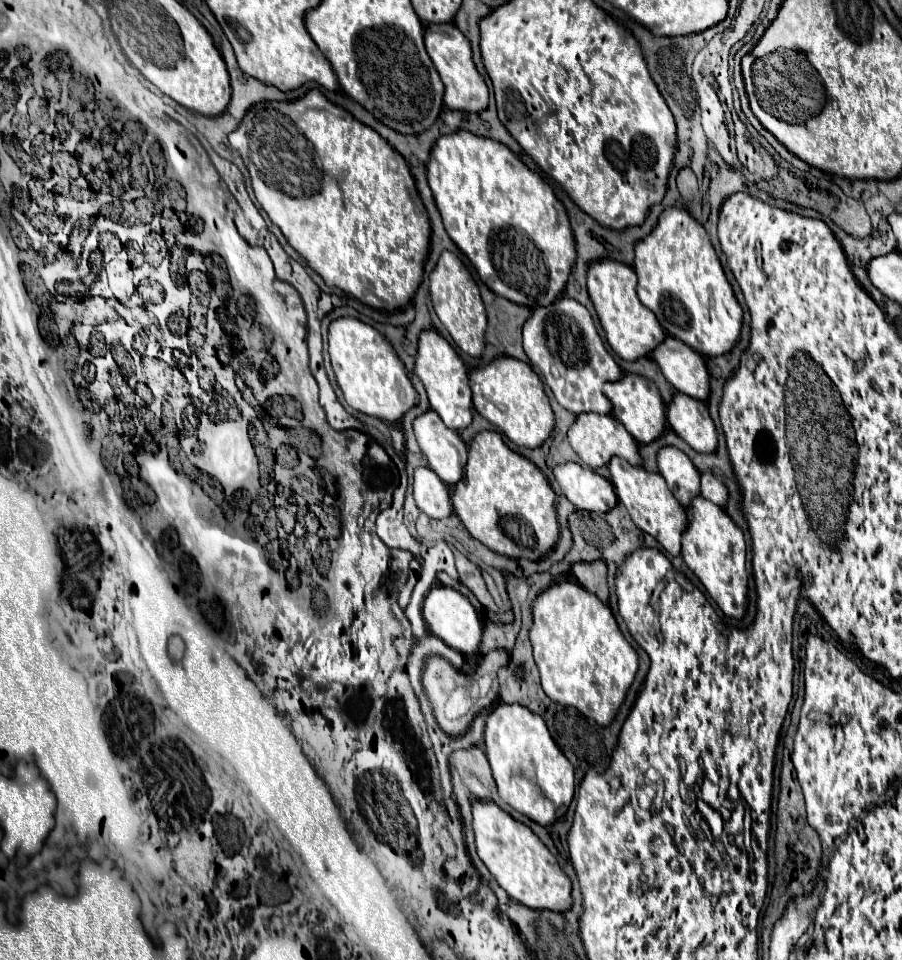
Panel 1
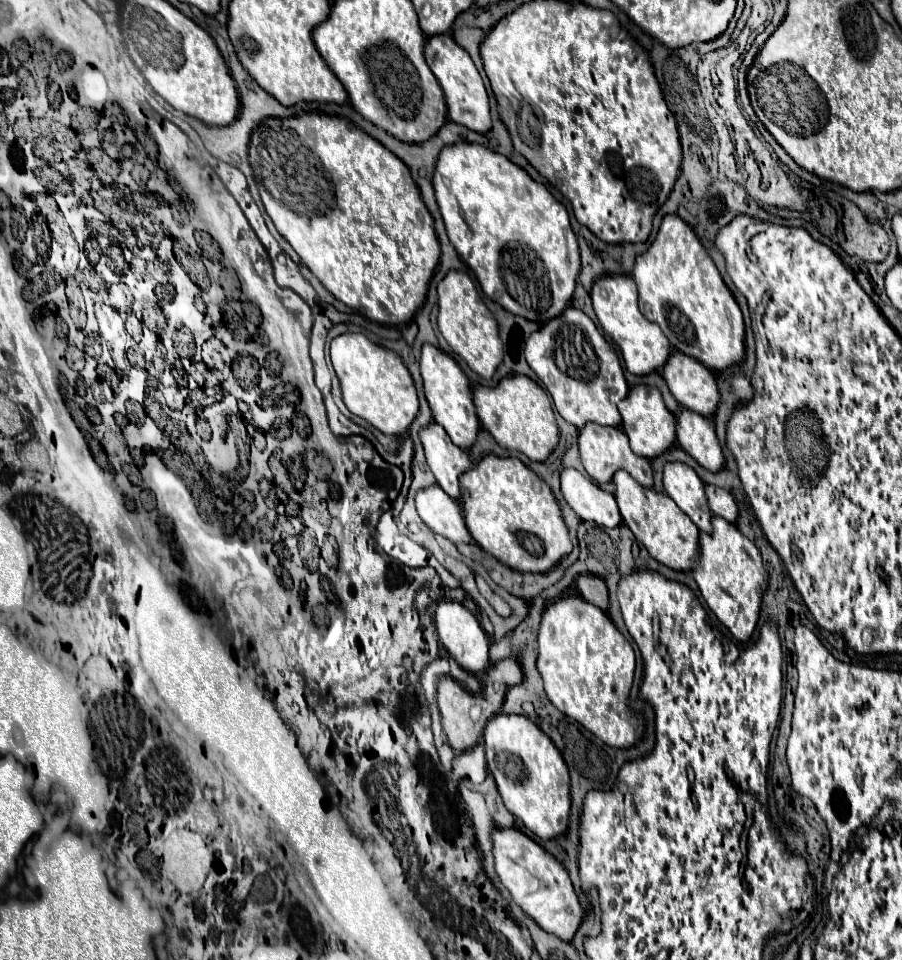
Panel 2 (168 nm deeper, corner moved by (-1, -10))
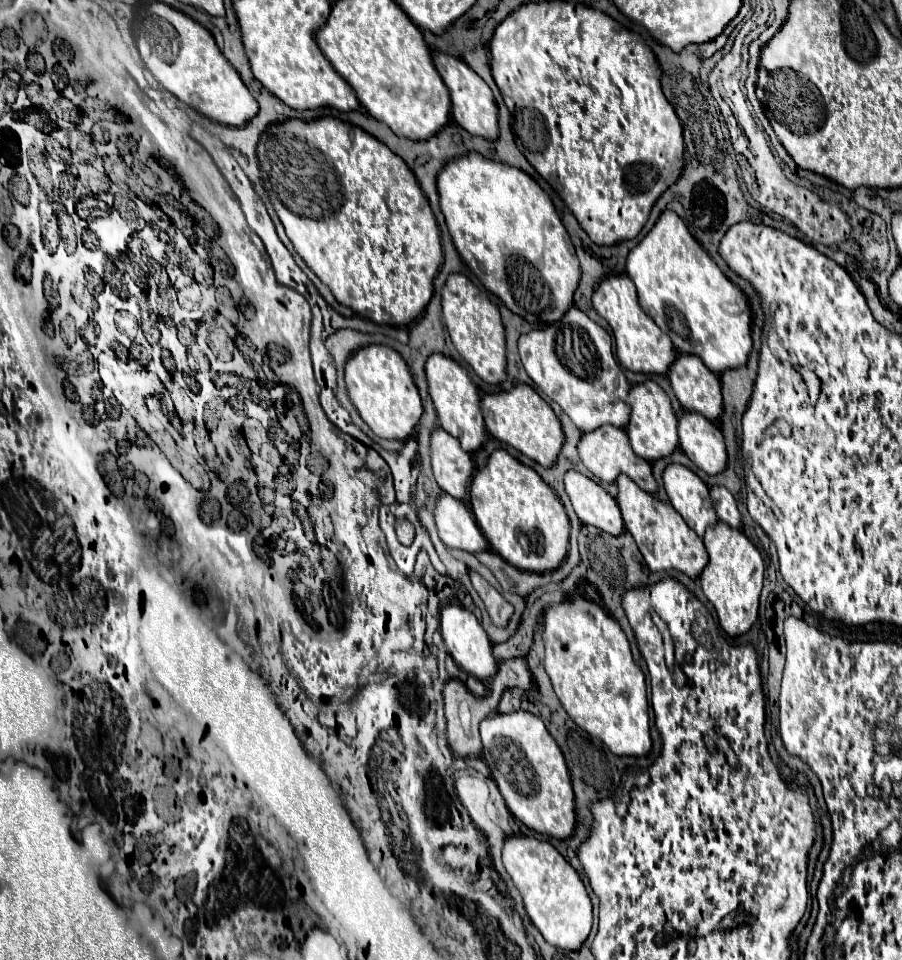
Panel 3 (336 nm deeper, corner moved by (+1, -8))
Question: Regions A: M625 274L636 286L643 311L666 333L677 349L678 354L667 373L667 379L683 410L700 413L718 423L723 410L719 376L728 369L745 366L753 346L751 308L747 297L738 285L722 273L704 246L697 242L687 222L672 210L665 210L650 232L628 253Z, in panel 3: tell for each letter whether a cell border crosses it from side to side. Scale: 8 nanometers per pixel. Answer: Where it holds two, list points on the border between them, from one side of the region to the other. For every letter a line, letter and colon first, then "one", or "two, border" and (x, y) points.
A: two, border (678, 353), (695, 354), (713, 372), (719, 375)

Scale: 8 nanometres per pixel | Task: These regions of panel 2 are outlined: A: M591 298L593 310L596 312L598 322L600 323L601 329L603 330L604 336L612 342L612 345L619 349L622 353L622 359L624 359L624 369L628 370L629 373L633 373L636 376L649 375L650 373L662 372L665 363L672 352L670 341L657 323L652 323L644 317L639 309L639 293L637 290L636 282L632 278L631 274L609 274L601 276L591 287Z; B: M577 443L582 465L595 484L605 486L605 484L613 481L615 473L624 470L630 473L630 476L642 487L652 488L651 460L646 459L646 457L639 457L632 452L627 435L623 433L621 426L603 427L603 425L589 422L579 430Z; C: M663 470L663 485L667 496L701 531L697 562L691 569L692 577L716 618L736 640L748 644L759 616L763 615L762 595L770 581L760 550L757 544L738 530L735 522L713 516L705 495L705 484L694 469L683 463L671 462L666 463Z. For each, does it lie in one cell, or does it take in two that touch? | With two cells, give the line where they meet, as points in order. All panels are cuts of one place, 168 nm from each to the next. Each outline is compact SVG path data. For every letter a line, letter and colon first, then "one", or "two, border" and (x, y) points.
A: one
B: one
C: two, border (713, 516), (710, 520), (712, 528), (710, 532), (701, 532)

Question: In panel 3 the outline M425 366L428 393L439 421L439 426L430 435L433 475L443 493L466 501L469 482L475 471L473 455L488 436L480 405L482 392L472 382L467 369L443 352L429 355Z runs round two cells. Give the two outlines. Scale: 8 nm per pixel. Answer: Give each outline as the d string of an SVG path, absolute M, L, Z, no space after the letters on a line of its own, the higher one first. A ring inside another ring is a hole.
M443 352L429 355L425 366L428 393L434 403L439 426L455 437L464 451L474 455L488 436L480 405L482 392L472 382L467 369Z
M440 426L431 432L429 450L433 475L442 492L448 493L448 496L455 497L455 499L466 501L469 482L475 471L473 455L464 451L459 441Z

